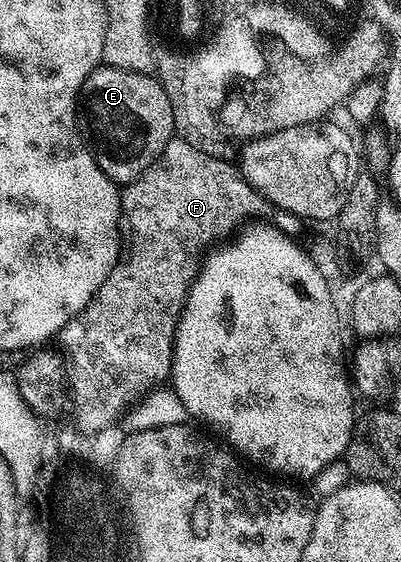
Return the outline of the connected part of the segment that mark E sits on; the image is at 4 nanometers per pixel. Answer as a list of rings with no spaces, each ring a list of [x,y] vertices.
[[[106,64],[85,80],[81,122],[97,164],[116,184],[141,177],[159,159],[175,133],[173,107],[159,80],[150,74],[123,71]]]

